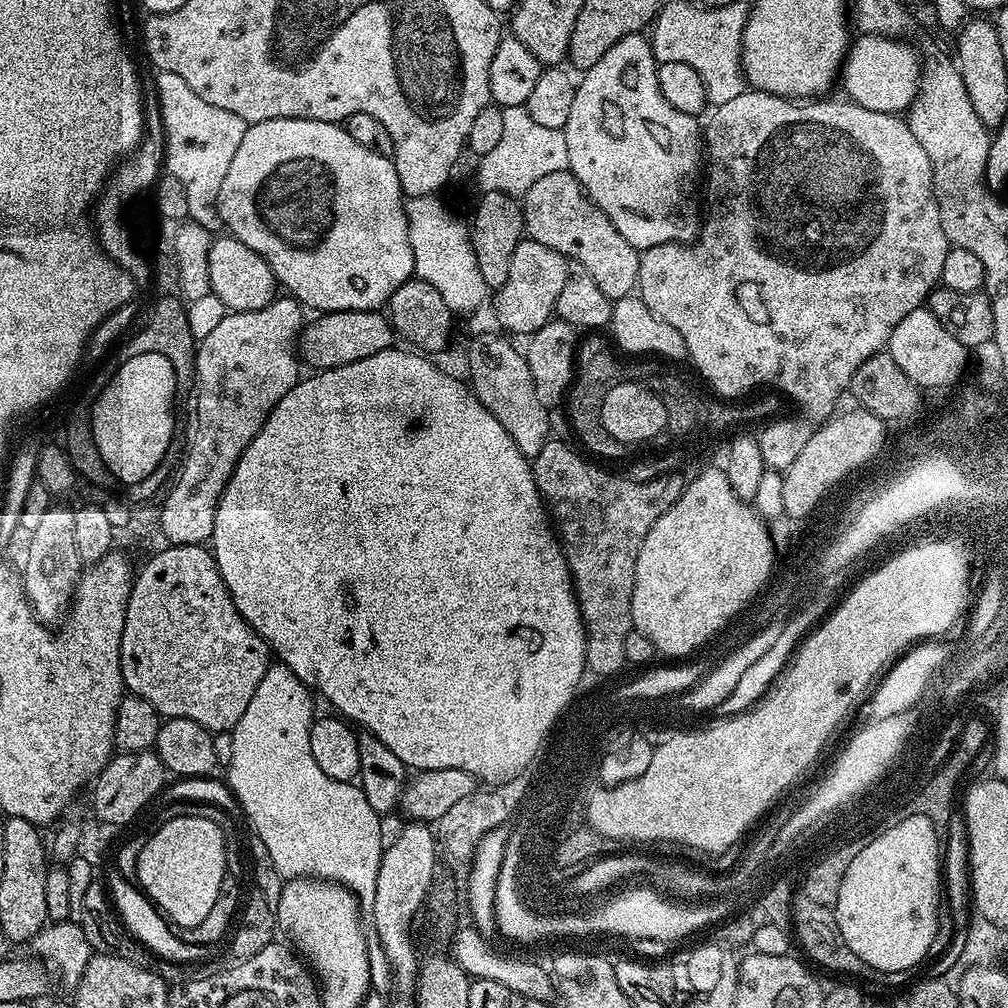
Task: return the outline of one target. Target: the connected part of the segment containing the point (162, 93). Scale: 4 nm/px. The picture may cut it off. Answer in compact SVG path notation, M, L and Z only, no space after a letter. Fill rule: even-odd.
M156 72L154 93L160 101L161 122L164 128L163 167L167 175L178 178L186 190L188 215L197 224L209 230L221 227L220 211L216 209L218 190L222 190L222 181L226 170L230 170L238 145L246 134L249 124L238 114L210 106L210 102L198 98L183 78L169 72Z

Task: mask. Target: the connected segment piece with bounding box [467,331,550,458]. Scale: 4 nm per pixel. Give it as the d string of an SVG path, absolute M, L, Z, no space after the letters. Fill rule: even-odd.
M484 332L473 338L468 348L467 379L472 393L479 398L482 406L486 406L486 410L490 410L490 414L494 414L494 418L506 426L506 434L514 438L514 446L518 446L524 456L535 458L550 439L550 412L542 402L538 402L538 390L530 374L527 355L521 349L519 352L508 341L511 339L507 335L496 332Z

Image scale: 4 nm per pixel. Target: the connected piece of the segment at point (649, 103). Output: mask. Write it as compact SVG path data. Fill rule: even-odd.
M644 34L634 36L623 36L594 66L590 66L583 73L584 76L576 84L576 93L574 94L574 106L570 106L570 118L566 118L566 126L563 134L566 140L566 146L569 148L568 168L572 177L584 187L584 192L603 210L606 218L614 222L618 234L630 242L637 250L662 246L663 244L687 244L696 239L700 234L702 227L701 213L696 213L696 200L692 197L692 187L696 184L696 171L702 168L702 124L699 119L690 114L682 114L682 110L674 110L666 98L662 98L662 90L658 86L658 74L656 73L658 65L652 56L652 46L649 37Z

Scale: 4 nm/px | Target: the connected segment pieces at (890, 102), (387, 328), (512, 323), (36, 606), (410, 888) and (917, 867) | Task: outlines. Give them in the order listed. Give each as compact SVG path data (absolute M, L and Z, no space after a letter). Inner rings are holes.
M867 34L857 37L849 47L848 59L842 69L842 84L844 80L847 99L858 106L866 106L866 110L907 113L916 91L920 89L921 57L916 57L915 50L900 38Z
M383 311L326 312L315 318L317 320L313 324L308 322L303 325L298 341L298 352L303 363L313 364L311 366L313 369L346 366L350 362L358 362L358 358L370 358L370 354L378 354L382 350L393 347L392 321Z
M521 240L512 255L506 282L494 292L499 327L508 334L517 332L521 338L537 332L546 321L553 319L558 294L562 294L562 286L566 286L569 275L569 261L558 250L550 250L542 246L542 242Z
M51 505L43 515L39 527L29 535L26 566L22 568L24 592L36 616L44 623L54 624L65 617L71 608L77 582L84 563L75 545L74 510L71 507Z
M408 822L405 825L393 840L391 837L382 854L382 862L378 866L378 890L374 890L374 906L370 916L376 923L375 939L392 968L395 987L397 984L400 988L412 990L418 979L418 955L416 944L412 941L412 919L419 908L425 907L438 876L438 836L427 823Z
M903 820L898 826L892 828L892 832L882 834L876 841L870 842L870 846L862 852L859 858L852 864L852 872L848 872L848 880L844 880L844 888L838 894L838 917L840 928L844 928L844 937L852 943L852 948L868 960L868 964L876 964L876 968L913 968L915 969L928 956L932 948L932 942L936 938L936 927L940 924L940 912L942 905L936 901L936 892L942 882L942 873L936 869L936 836L932 836L932 824L928 820Z

